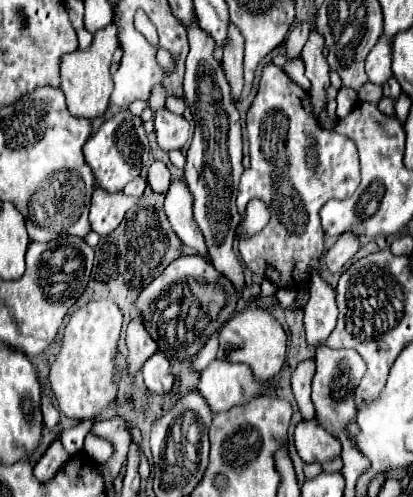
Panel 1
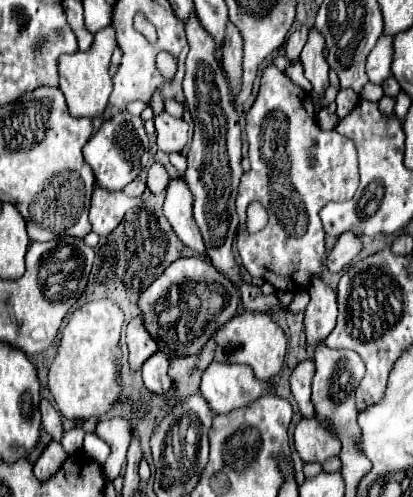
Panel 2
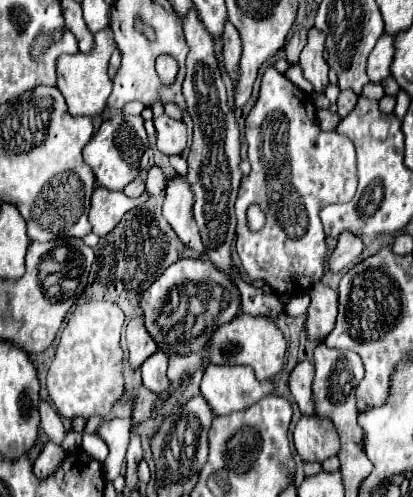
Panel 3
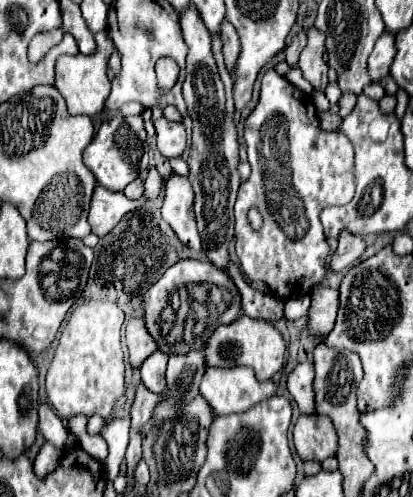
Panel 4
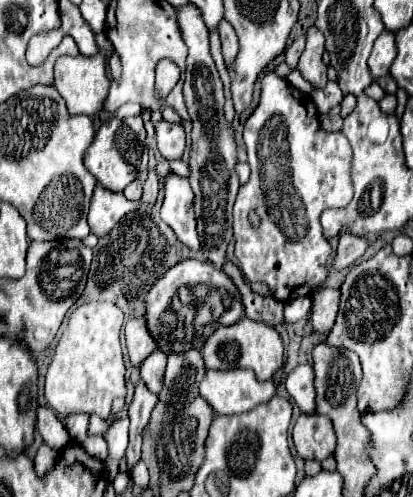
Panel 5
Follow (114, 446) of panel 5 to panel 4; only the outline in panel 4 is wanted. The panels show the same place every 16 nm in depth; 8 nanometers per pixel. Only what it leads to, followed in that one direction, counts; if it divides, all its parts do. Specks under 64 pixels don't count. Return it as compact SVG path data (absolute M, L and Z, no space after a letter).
M122 418L120 422L106 422L100 436L108 442L110 456L108 456L108 478L114 480L120 474L120 466L124 462L126 446L128 446L128 430L130 420Z

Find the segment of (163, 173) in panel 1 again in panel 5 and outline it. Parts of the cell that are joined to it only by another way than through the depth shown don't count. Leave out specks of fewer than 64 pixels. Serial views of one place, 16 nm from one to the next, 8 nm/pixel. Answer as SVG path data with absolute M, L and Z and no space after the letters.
M150 170L146 182L144 182L144 194L142 194L142 202L144 204L150 204L156 200L158 196L158 190L160 190L160 178L156 174L156 170Z

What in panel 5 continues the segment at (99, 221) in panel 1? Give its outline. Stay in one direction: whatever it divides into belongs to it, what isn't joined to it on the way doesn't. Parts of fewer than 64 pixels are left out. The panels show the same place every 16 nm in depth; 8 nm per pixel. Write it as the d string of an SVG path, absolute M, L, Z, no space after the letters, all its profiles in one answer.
M96 186L88 212L88 224L96 236L106 236L122 220L122 216L136 210L138 206L140 202L128 200L122 192Z

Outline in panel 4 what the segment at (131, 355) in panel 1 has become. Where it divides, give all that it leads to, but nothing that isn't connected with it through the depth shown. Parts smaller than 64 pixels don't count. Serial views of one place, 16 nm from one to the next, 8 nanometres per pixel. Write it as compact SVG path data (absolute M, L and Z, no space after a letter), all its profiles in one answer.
M132 318L126 324L126 344L128 344L132 368L140 368L142 362L156 350L156 342L148 334L142 318Z

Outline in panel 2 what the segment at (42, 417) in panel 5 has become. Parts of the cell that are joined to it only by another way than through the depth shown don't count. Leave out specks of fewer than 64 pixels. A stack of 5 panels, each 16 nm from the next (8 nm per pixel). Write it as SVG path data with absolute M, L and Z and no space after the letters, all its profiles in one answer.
M42 398L40 402L40 412L42 412L42 428L52 436L54 442L62 440L62 424L60 424L60 414L52 406L48 398Z

